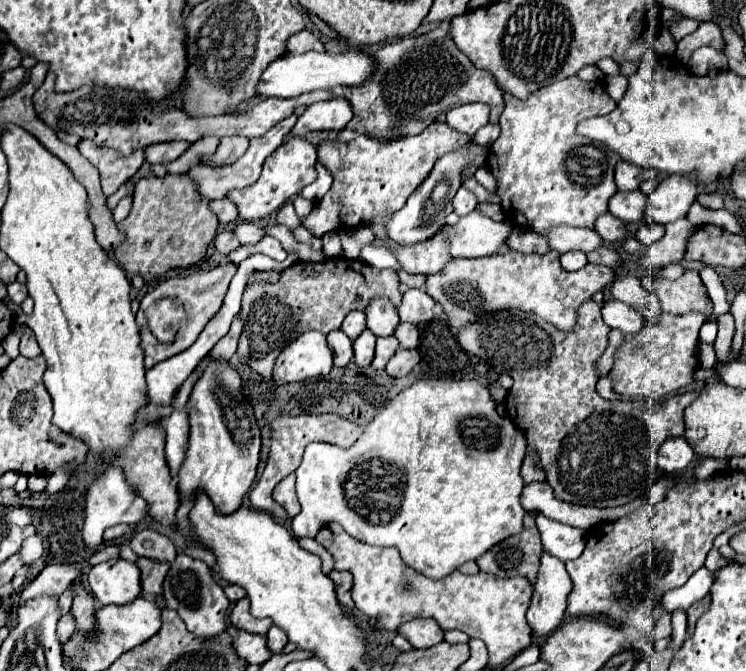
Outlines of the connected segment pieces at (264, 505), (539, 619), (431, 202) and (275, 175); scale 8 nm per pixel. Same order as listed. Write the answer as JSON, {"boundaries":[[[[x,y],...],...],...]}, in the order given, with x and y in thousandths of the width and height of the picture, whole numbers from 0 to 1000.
{"boundaries":[[[[449,615],[440,617],[402,617],[399,621],[373,621],[367,627],[367,645],[365,645],[365,669],[362,669],[362,684],[359,693],[351,705],[351,711],[346,714],[346,723],[338,729],[335,735],[335,750],[343,762],[357,762],[365,765],[365,770],[370,770],[373,776],[381,776],[382,760],[375,756],[367,744],[365,744],[365,729],[389,705],[394,705],[405,687],[408,669],[413,660],[418,657],[440,657],[440,660],[450,660],[458,666],[472,663],[485,645],[488,645],[488,633],[480,633],[469,624],[461,624]]],[[[727,824],[713,902],[705,914],[708,931],[721,952],[735,949],[735,943],[756,928],[759,890],[764,878],[767,866],[761,851],[756,848],[756,839],[735,824]]],[[[627,213],[622,222],[592,234],[582,246],[574,267],[547,294],[544,306],[523,323],[523,329],[520,329],[520,353],[525,359],[531,359],[534,365],[560,365],[560,362],[574,359],[576,353],[582,353],[592,341],[592,335],[598,335],[598,323],[606,317],[603,303],[606,303],[609,288],[617,279],[619,252],[630,249],[630,246],[643,249],[651,234],[654,234],[654,222],[649,222],[649,219],[638,216],[638,213]]],[[[389,204],[365,231],[357,234],[349,267],[340,276],[335,276],[330,282],[311,282],[303,294],[308,300],[314,300],[314,306],[319,308],[319,323],[324,329],[351,326],[351,323],[359,323],[359,320],[375,314],[378,306],[383,306],[394,291],[399,291],[405,279],[421,273],[424,264],[426,264],[424,219],[408,207]]]]}

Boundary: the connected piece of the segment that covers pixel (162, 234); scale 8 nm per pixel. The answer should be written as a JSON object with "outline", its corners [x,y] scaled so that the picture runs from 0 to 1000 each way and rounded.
{"outline":[[[223,261],[223,264],[198,264],[198,267],[190,267],[182,276],[177,314],[174,314],[174,320],[158,338],[172,350],[169,362],[164,362],[153,374],[155,377],[155,389],[161,392],[161,398],[169,407],[174,407],[174,410],[188,407],[188,410],[217,413],[228,401],[252,398],[252,395],[260,395],[260,392],[273,386],[276,371],[279,371],[282,359],[290,350],[292,326],[290,326],[287,317],[282,317],[279,300],[265,291],[265,285],[260,282],[257,270],[249,261]]]}

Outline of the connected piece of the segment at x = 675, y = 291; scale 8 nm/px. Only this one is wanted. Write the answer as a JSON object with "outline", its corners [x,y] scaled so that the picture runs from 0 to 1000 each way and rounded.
{"outline":[[[922,401],[912,416],[906,419],[895,419],[895,416],[885,416],[885,413],[863,413],[861,425],[879,437],[887,461],[893,466],[901,469],[914,469],[914,466],[925,466],[925,463],[936,463],[941,469],[952,469],[954,466],[954,449],[946,437],[946,428],[936,410],[933,401]]]}

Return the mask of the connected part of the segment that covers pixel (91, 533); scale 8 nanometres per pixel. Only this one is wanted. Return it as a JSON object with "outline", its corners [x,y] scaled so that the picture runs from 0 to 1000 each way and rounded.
{"outline":[[[147,696],[118,726],[115,744],[113,744],[113,762],[115,762],[115,773],[113,773],[110,800],[113,800],[113,809],[121,818],[126,818],[129,812],[134,812],[134,803],[137,803],[137,794],[142,785],[150,785],[158,779],[180,782],[180,779],[190,776],[196,768],[196,747],[190,741],[185,741],[180,723],[174,723],[169,717],[164,696]]]}

